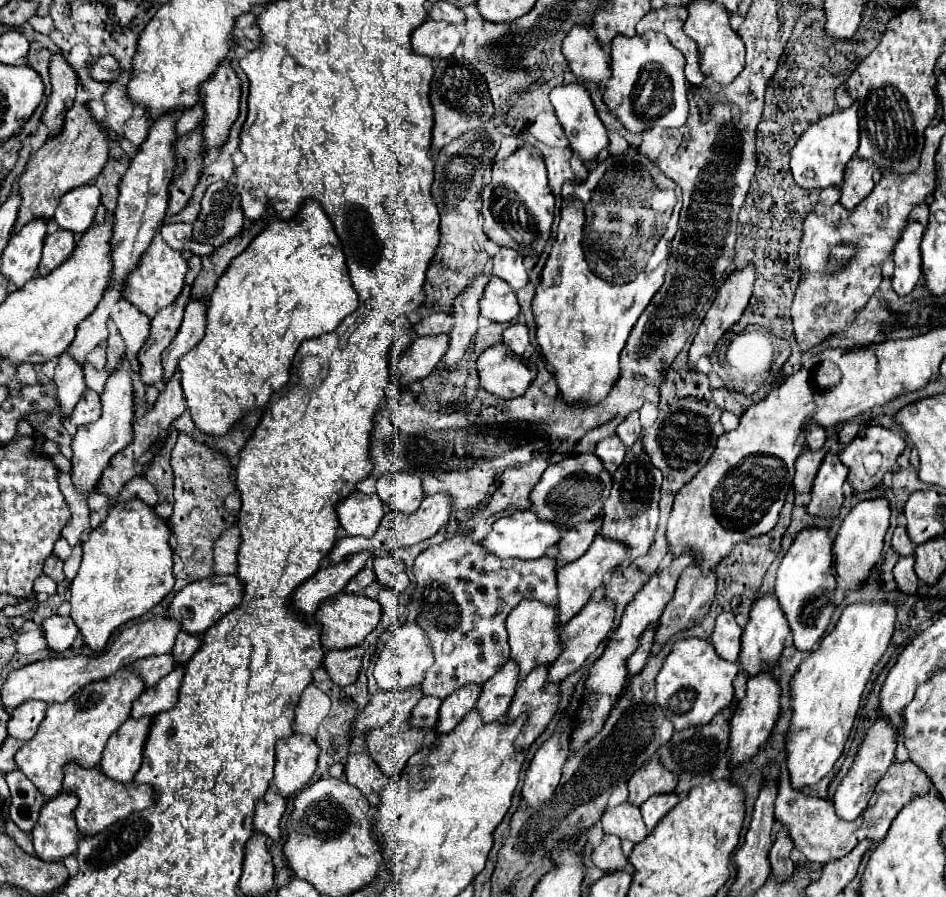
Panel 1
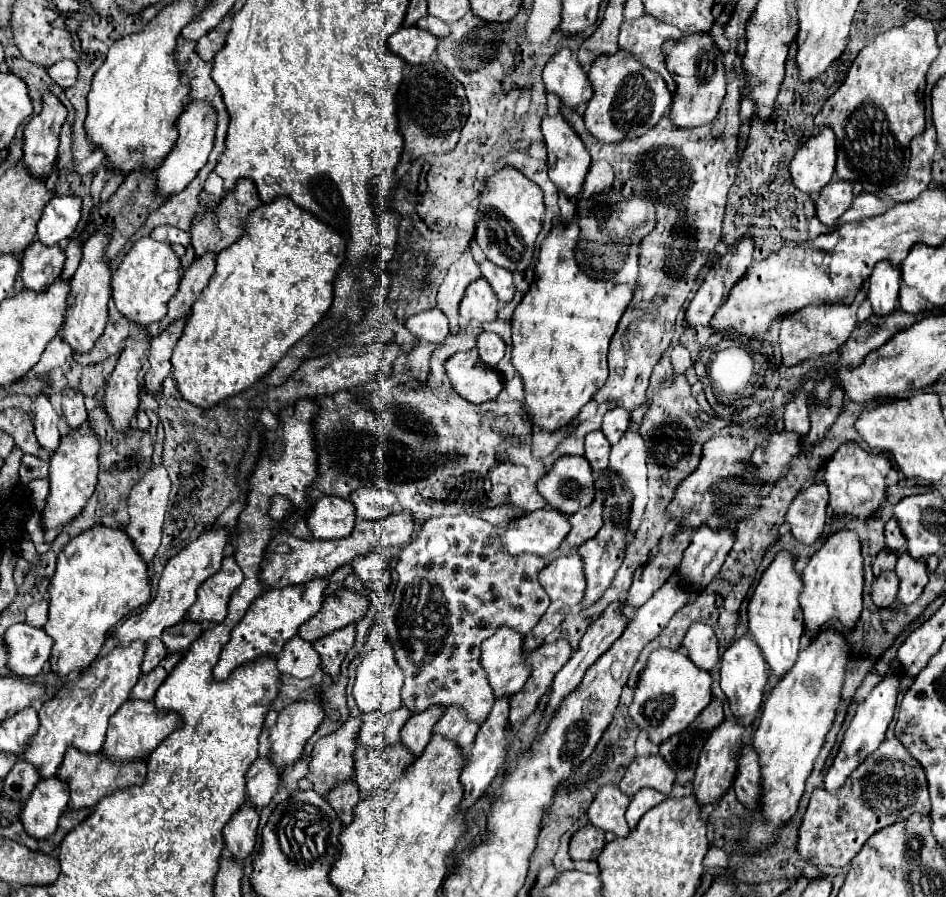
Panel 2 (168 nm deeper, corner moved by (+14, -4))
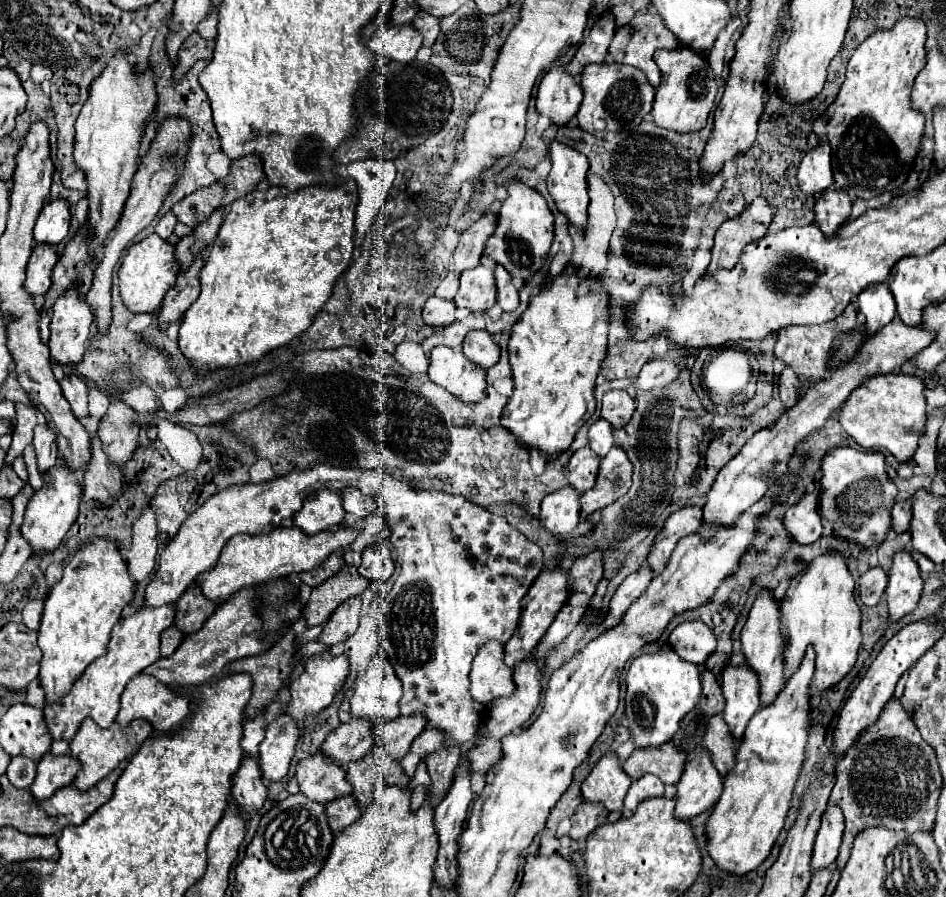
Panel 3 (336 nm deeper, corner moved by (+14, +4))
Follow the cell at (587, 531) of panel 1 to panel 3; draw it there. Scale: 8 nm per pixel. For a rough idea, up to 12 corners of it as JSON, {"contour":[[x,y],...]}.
{"contour":[[613,447],[599,463],[595,487],[581,495],[589,517],[631,487],[627,455]]}

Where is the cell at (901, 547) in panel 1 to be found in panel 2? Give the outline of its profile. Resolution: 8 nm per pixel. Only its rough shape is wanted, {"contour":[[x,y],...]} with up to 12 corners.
{"contour":[[897,519],[885,525],[885,541],[891,551],[905,549],[905,535]]}

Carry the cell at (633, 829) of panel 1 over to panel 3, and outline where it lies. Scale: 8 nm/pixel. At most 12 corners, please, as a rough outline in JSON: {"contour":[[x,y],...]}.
{"contour":[[605,755],[581,785],[585,801],[623,811],[631,785],[617,755]]}

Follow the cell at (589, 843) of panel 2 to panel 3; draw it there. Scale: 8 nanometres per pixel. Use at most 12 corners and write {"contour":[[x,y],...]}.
{"contour":[[581,803],[569,837],[585,843],[607,821],[601,805]]}

